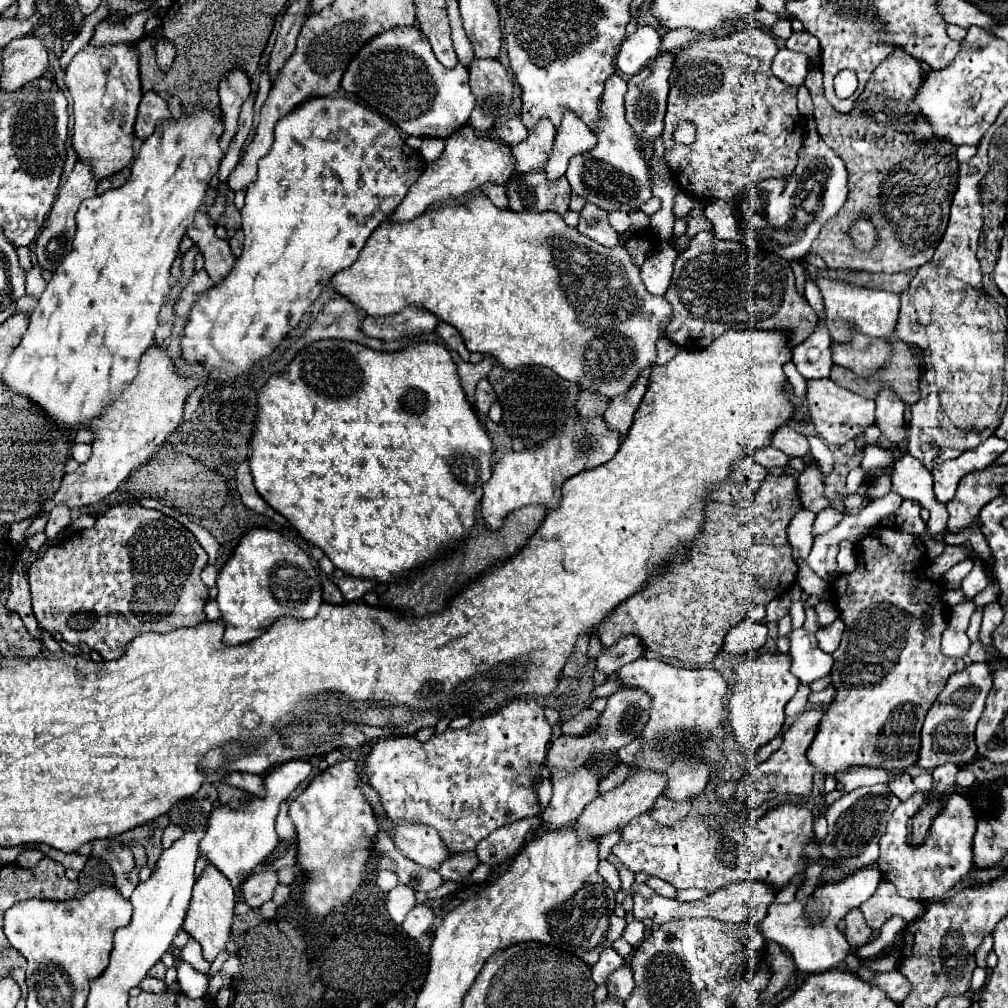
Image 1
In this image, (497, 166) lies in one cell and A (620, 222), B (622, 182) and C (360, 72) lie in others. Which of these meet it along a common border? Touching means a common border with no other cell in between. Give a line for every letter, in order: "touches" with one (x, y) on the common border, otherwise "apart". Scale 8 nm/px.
A: apart
B: apart
C: touches (455, 132)

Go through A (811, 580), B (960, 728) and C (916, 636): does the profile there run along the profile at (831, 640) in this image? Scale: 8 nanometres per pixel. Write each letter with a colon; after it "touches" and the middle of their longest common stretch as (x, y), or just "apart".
A: apart
B: apart
C: touches (842, 633)

